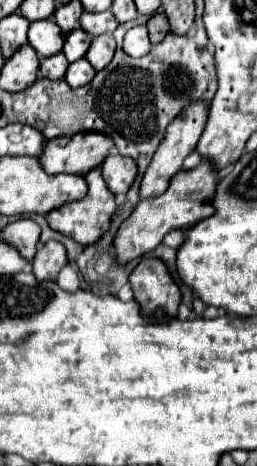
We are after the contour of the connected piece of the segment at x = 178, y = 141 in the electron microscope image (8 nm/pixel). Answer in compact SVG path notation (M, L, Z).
M188 104L188 108L184 108L184 112L180 112L180 116L168 126L164 140L160 142L144 178L140 184L140 198L150 198L150 196L158 196L168 188L168 180L172 180L172 176L182 170L182 162L186 156L190 156L196 150L196 140L200 140L200 132L204 130L204 120L208 118L208 104Z

